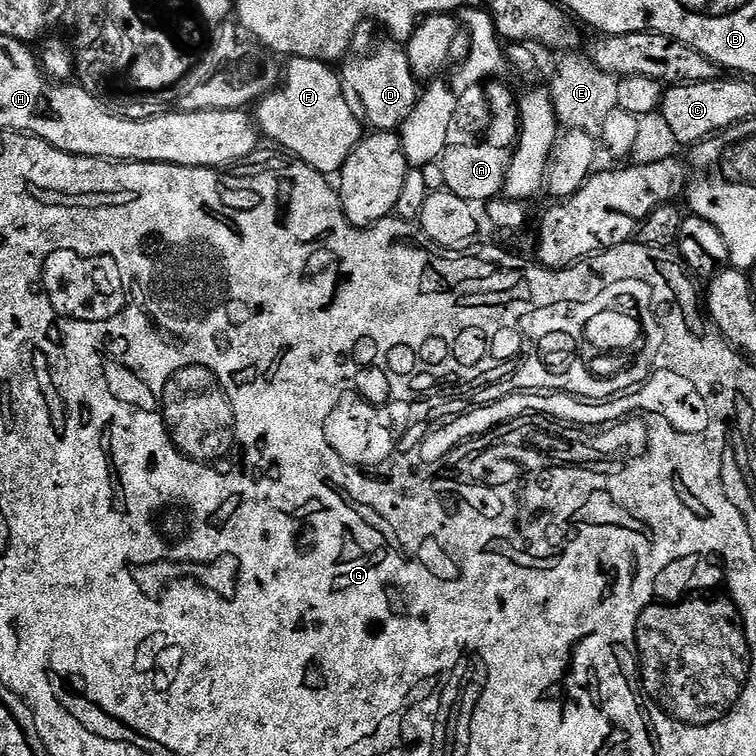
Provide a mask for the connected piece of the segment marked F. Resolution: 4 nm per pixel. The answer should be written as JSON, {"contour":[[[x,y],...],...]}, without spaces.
{"contour":[[[299,58],[293,59],[289,64],[292,65],[286,68],[282,86],[269,92],[255,105],[255,108],[257,108],[256,112],[254,111],[254,119],[259,131],[267,139],[269,136],[274,143],[281,144],[288,152],[293,152],[296,155],[293,157],[297,161],[306,163],[319,172],[332,174],[336,167],[337,171],[342,162],[351,157],[352,151],[360,143],[362,139],[360,120],[352,113],[352,108],[348,105],[349,97],[346,95],[345,86],[338,75],[337,69],[332,69],[335,67],[329,66],[322,60],[302,60]]]}

